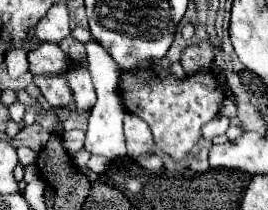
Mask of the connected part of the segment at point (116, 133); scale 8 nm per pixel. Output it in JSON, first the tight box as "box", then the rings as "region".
{"box":[85,42,125,160],"region":[[[97,42],[85,44],[87,52],[87,68],[91,72],[91,80],[97,92],[97,102],[89,112],[89,130],[85,136],[85,150],[91,154],[105,156],[109,160],[123,158],[125,156],[125,138],[123,138],[123,104],[117,94],[117,78],[119,78],[119,66],[115,60],[105,52],[103,46]]]}

